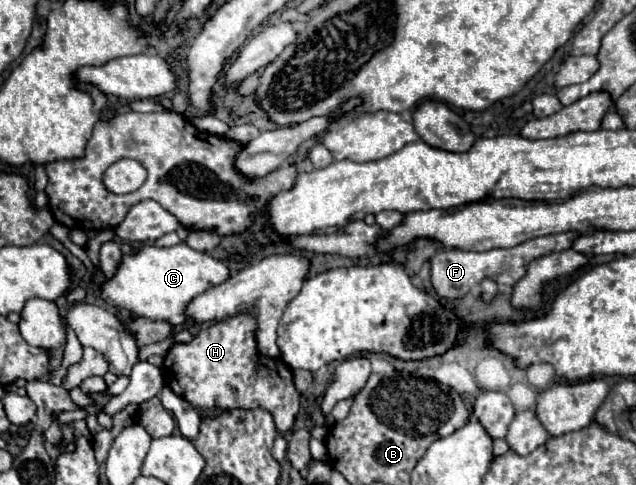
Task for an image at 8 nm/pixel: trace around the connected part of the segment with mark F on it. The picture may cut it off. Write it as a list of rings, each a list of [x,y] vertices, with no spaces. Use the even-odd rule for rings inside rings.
[[[561,232],[561,234],[551,234],[551,236],[541,236],[527,240],[523,244],[517,244],[513,248],[491,248],[485,252],[473,252],[473,250],[445,250],[437,252],[431,258],[431,282],[441,298],[461,298],[465,296],[475,284],[479,284],[483,278],[493,278],[497,282],[503,282],[507,286],[517,284],[525,272],[527,264],[539,256],[547,256],[551,252],[563,252],[569,250],[575,242],[579,232]]]

